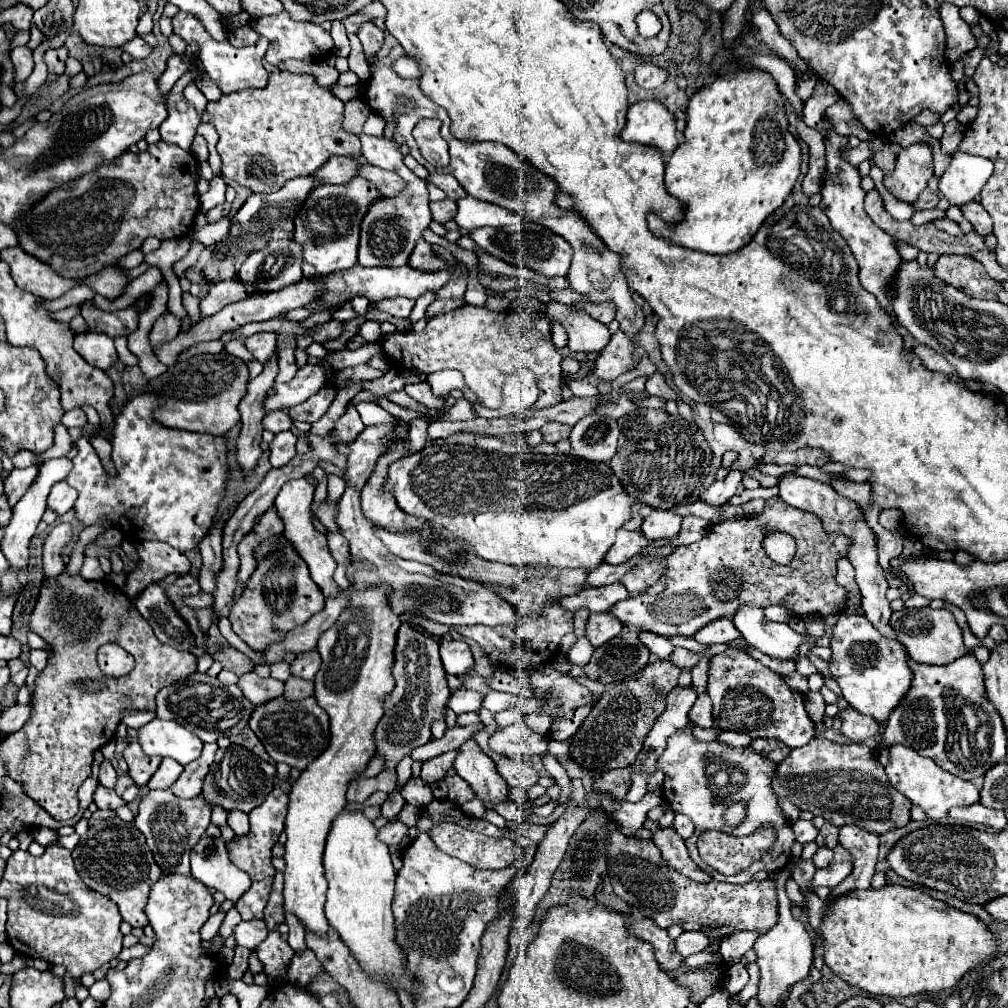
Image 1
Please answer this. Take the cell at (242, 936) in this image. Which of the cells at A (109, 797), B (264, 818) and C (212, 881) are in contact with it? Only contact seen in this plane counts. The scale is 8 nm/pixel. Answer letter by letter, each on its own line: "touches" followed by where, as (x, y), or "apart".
A: apart
B: touches (252, 919)
C: apart

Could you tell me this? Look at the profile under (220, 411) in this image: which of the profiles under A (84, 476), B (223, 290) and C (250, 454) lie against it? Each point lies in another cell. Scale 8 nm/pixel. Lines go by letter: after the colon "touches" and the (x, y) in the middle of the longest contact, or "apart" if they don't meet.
A: touches (177, 428)
B: apart
C: touches (240, 402)

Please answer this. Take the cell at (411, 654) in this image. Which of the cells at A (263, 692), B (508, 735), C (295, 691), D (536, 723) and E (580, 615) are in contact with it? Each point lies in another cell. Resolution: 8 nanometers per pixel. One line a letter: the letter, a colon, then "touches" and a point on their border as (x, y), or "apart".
A: apart
B: apart
C: apart
D: apart
E: apart

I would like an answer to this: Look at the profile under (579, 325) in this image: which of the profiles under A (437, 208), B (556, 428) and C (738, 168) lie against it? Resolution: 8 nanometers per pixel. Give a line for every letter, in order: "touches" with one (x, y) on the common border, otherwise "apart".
A: apart
B: apart
C: apart

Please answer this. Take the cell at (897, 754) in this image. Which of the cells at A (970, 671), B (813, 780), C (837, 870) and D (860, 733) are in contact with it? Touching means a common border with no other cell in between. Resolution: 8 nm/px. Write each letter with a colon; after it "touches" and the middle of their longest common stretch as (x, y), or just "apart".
A: touches (932, 760)
B: touches (896, 788)
C: apart
D: apart

